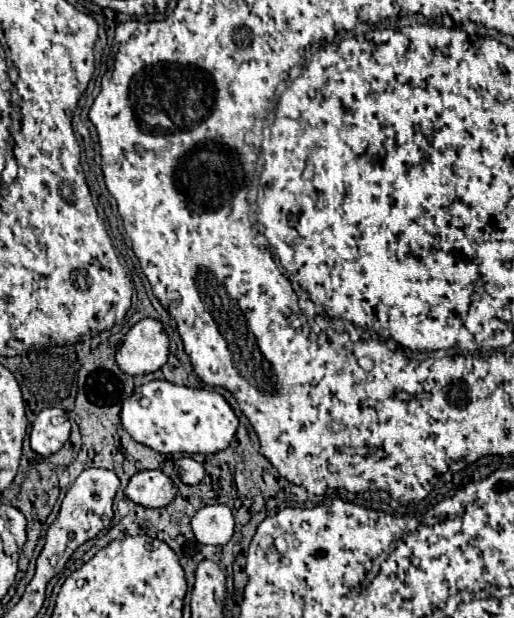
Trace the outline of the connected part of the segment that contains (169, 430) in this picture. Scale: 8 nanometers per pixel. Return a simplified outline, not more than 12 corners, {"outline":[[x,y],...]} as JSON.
{"outline":[[153,380],[121,422],[163,454],[219,452],[239,424],[221,394]]}

